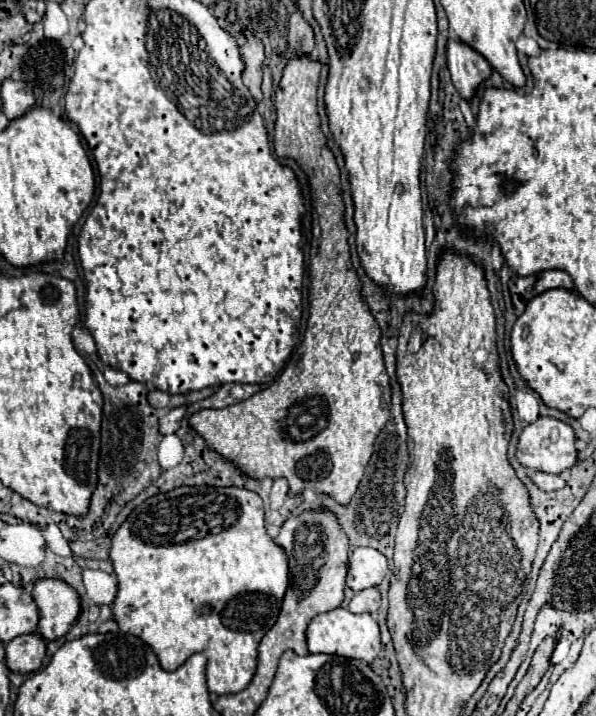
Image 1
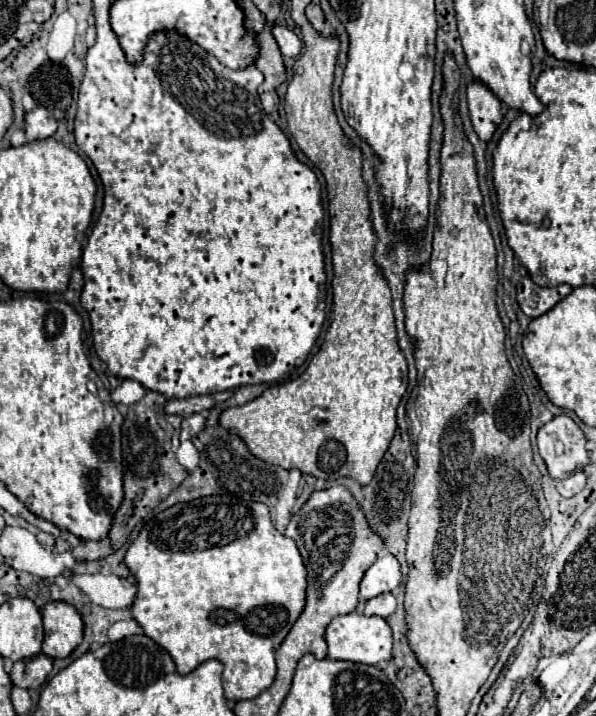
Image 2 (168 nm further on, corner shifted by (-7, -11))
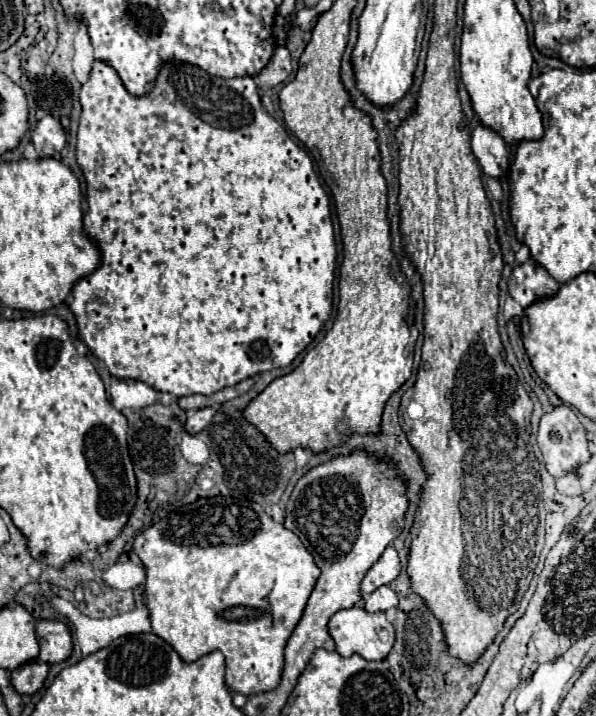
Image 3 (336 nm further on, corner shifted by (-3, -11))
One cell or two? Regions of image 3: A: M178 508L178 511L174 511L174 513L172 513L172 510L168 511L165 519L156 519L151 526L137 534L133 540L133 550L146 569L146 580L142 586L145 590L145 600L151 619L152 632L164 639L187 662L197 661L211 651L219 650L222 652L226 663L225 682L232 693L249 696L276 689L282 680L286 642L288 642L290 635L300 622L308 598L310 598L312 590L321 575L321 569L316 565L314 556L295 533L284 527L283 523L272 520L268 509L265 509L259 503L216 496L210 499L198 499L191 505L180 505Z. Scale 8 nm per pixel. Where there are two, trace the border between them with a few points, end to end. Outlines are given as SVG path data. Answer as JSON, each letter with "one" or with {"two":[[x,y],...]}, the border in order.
{"A":"one"}

